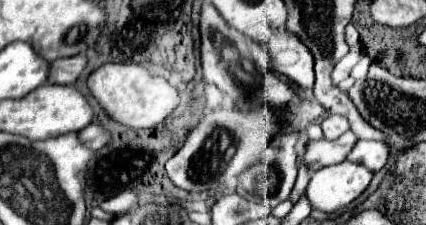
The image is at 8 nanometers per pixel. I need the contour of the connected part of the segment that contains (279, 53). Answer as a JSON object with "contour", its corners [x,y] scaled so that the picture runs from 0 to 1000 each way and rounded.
{"contour":[[[662,142],[643,151],[634,178],[634,240],[638,240],[638,302],[709,391],[737,382],[737,258],[690,151]]]}

